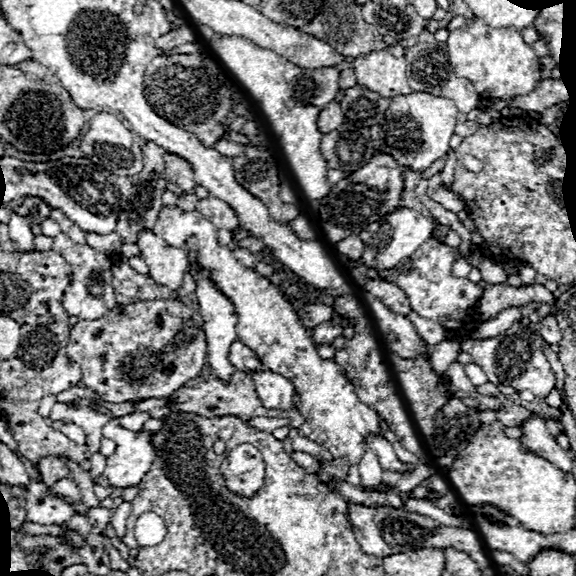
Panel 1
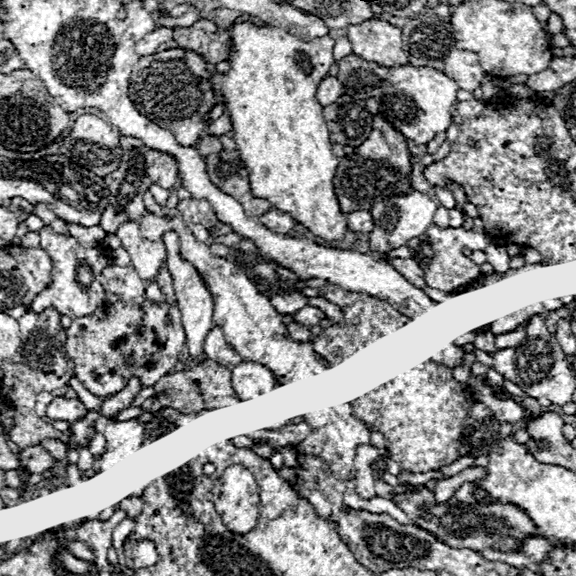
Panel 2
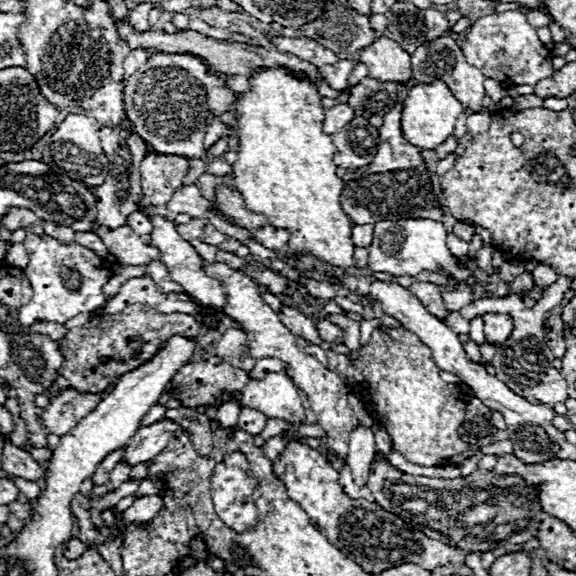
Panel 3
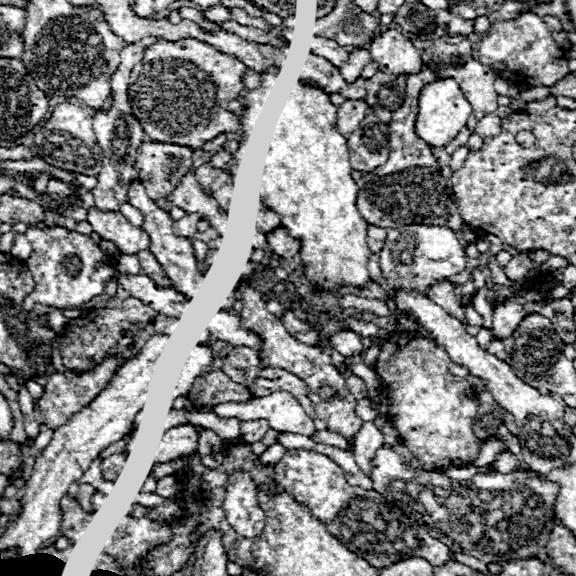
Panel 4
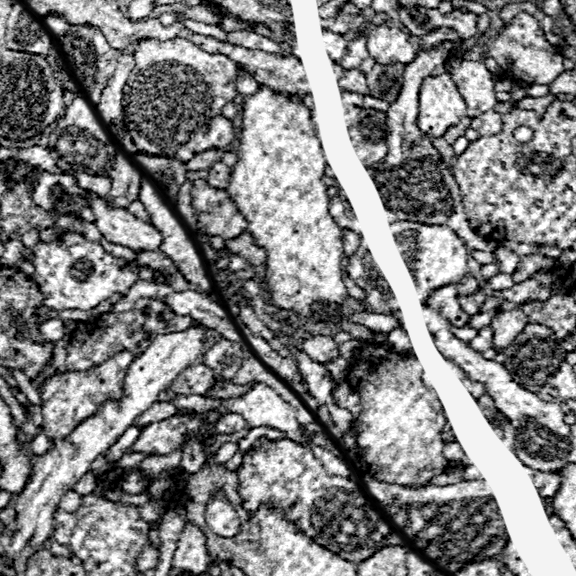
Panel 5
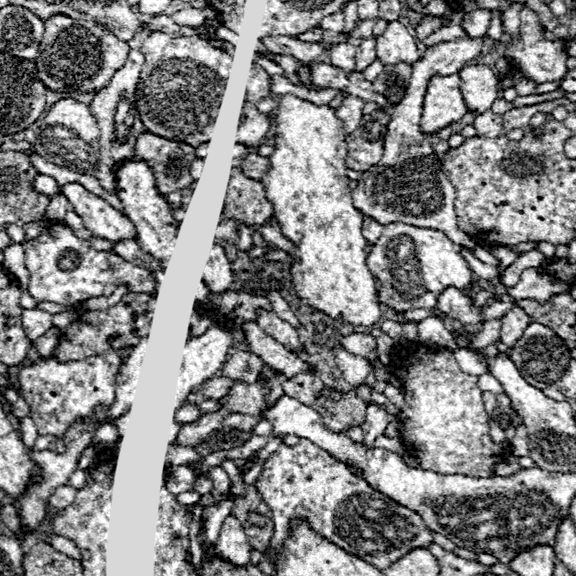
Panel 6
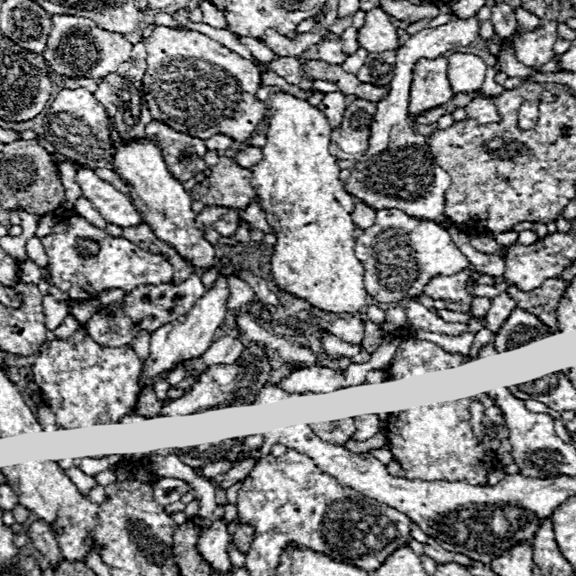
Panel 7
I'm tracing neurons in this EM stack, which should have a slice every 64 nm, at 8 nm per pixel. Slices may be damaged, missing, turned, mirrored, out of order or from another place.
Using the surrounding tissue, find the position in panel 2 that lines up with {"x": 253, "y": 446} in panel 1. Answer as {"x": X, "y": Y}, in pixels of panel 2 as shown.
{"x": 244, "y": 467}

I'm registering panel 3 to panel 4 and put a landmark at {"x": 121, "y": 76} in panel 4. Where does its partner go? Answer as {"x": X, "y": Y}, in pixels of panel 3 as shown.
{"x": 123, "y": 83}

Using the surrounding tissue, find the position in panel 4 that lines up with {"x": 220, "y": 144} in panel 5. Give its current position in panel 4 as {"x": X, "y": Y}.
{"x": 230, "y": 133}

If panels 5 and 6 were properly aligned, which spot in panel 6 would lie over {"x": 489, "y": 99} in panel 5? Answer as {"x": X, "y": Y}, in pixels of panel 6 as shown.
{"x": 491, "y": 100}

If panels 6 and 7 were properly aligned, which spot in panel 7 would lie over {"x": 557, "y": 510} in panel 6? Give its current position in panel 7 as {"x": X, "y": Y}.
{"x": 536, "y": 516}

